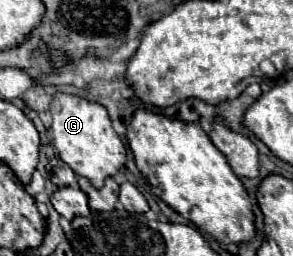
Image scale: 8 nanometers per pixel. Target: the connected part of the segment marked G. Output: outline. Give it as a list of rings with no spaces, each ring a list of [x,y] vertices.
[[[57,93],[51,101],[53,115],[53,145],[59,151],[63,163],[67,163],[75,175],[89,179],[99,189],[107,177],[113,177],[125,165],[125,145],[111,127],[107,109],[95,101]]]

